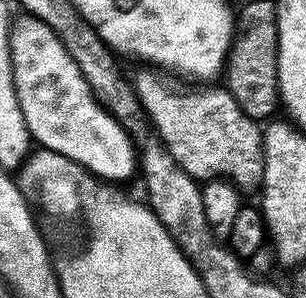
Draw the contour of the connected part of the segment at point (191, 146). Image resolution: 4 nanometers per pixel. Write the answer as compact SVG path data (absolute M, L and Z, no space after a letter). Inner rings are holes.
M140 66L134 75L134 87L140 105L144 108L144 114L152 125L152 131L159 136L160 141L174 154L174 162L186 170L198 182L206 180L229 180L241 190L259 189L264 178L264 133L261 125L250 119L234 102L234 98L228 92L227 87L212 88L216 86L196 86L188 88L183 92L176 88L177 81L172 78L166 78L163 71L157 70L152 66Z

